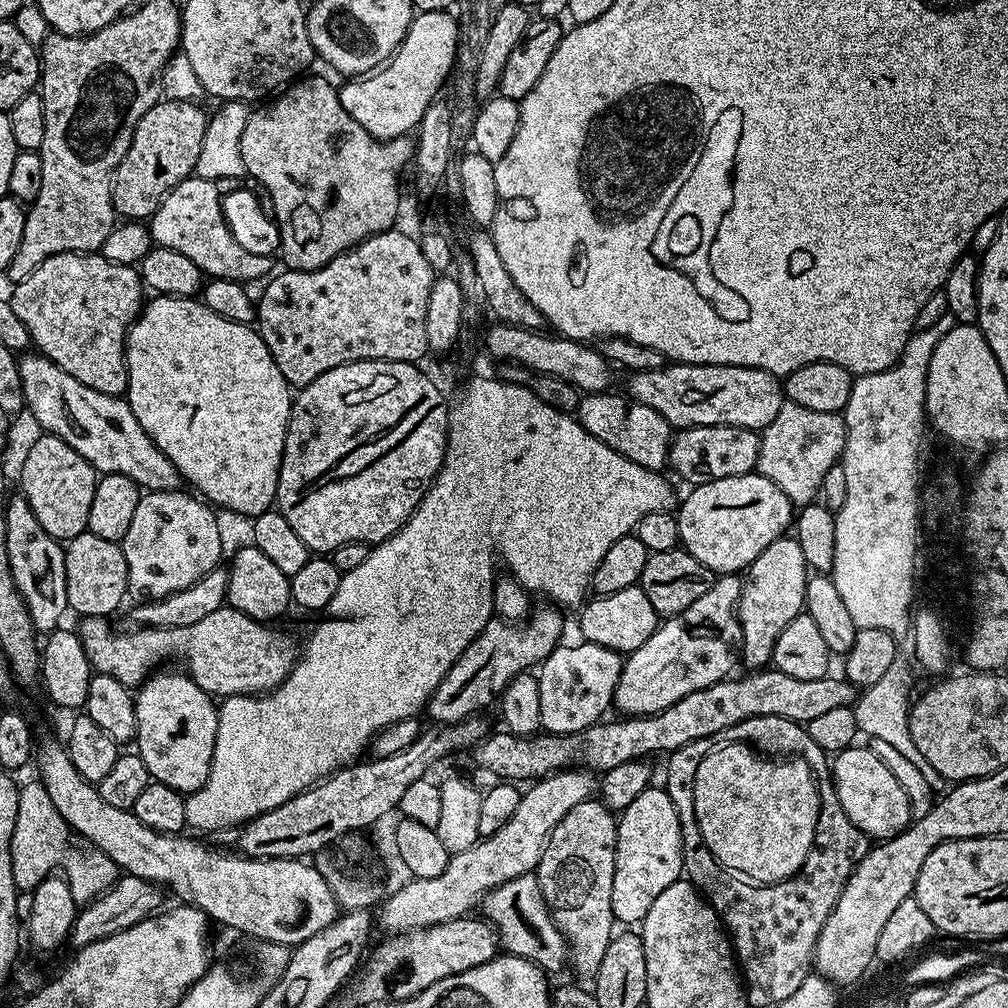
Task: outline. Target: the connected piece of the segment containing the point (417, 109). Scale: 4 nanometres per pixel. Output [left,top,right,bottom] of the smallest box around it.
[339,11,459,140]

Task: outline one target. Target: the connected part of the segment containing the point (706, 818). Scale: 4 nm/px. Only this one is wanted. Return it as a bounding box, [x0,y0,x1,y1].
[694,742,820,886]

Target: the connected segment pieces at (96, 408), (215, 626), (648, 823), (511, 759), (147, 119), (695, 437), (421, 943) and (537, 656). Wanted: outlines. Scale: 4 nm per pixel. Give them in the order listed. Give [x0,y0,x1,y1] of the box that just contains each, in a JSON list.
[[19,354,181,492],[78,606,298,696],[612,786,682,926],[471,670,858,782],[112,99,209,222],[668,425,761,486],[351,918,498,1004],[426,606,564,724]]

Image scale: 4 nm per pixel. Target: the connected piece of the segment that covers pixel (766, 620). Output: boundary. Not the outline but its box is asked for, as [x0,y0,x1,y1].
[738,534,810,666]

